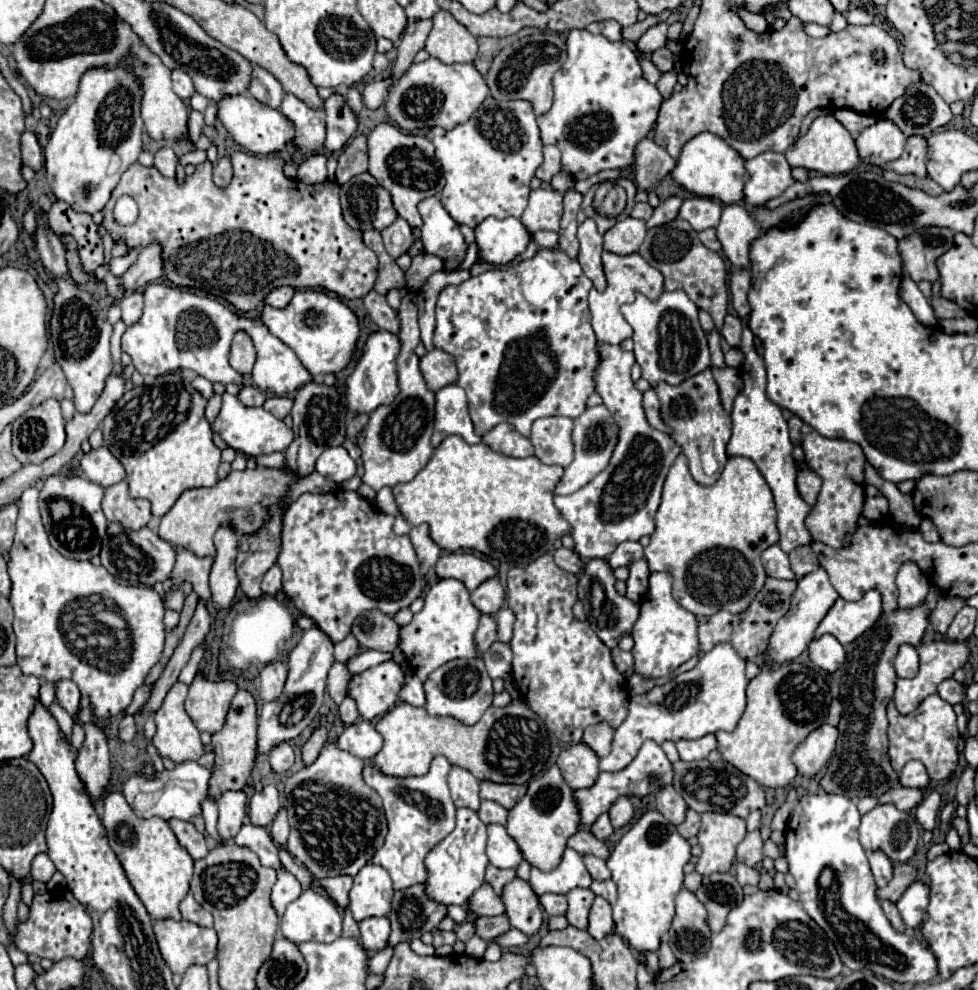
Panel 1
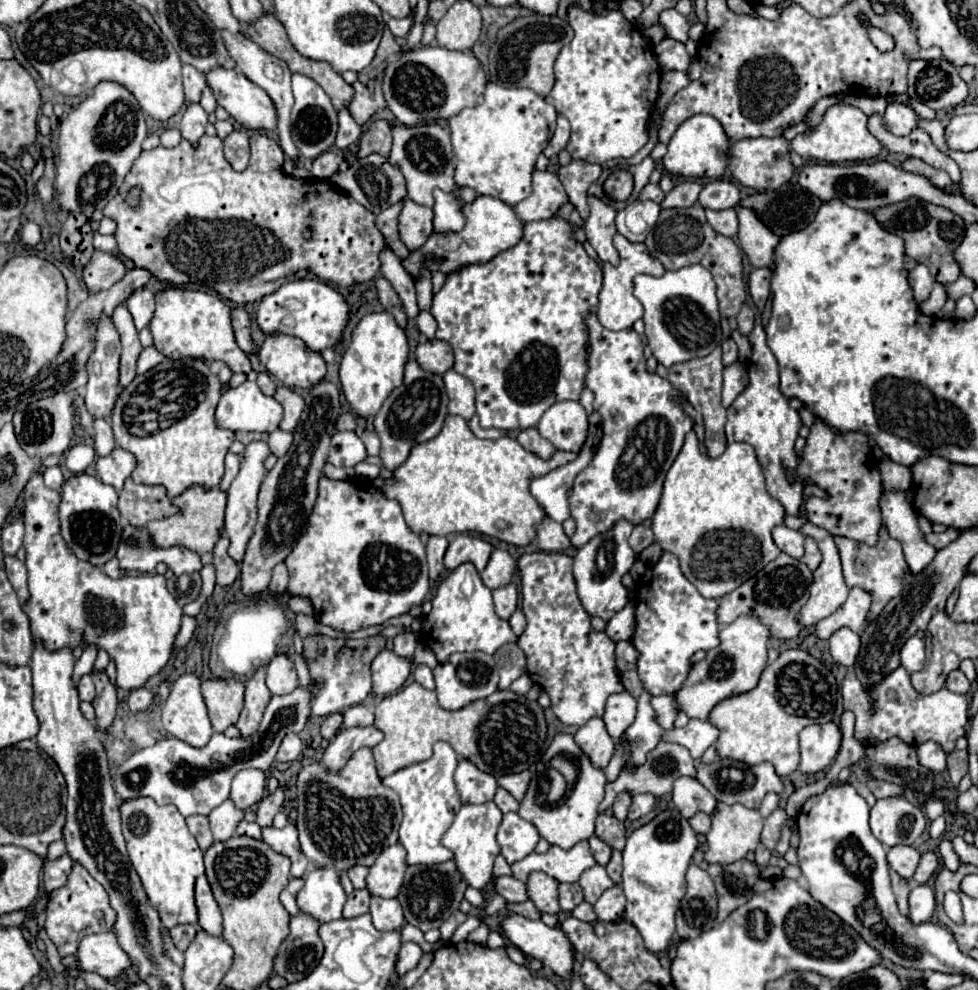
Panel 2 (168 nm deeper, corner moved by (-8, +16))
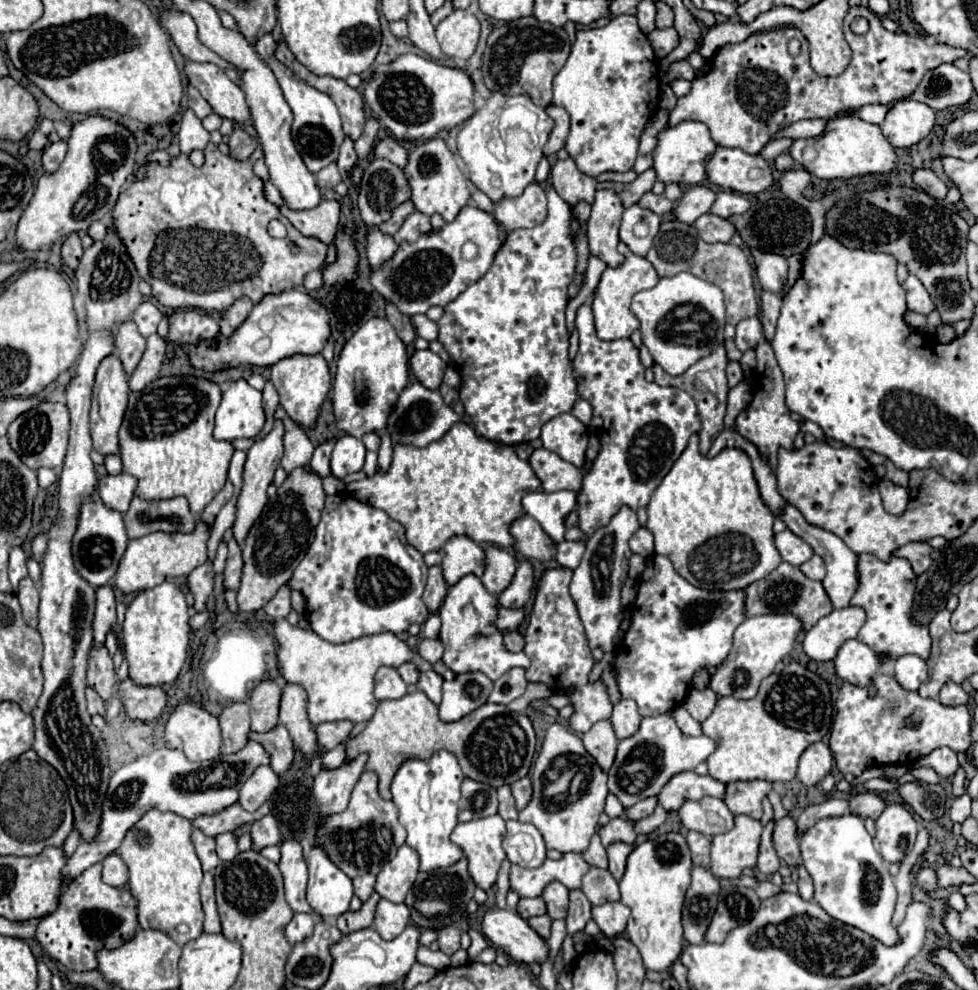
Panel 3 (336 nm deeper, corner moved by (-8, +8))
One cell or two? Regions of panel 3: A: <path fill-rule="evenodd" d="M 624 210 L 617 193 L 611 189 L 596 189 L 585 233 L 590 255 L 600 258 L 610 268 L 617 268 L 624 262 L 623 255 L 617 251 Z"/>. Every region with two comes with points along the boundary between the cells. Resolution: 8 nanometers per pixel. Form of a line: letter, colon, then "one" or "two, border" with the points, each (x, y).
A: one

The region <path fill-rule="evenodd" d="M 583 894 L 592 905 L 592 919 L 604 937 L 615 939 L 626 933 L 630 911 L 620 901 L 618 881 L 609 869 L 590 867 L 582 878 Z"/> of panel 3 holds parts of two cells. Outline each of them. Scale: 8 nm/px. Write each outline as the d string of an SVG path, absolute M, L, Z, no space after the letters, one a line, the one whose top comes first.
M590 867L582 878L581 891L592 907L605 902L620 901L618 881L613 878L609 869Z
M610 901L592 907L592 919L597 923L604 937L615 939L626 933L630 911L621 901Z

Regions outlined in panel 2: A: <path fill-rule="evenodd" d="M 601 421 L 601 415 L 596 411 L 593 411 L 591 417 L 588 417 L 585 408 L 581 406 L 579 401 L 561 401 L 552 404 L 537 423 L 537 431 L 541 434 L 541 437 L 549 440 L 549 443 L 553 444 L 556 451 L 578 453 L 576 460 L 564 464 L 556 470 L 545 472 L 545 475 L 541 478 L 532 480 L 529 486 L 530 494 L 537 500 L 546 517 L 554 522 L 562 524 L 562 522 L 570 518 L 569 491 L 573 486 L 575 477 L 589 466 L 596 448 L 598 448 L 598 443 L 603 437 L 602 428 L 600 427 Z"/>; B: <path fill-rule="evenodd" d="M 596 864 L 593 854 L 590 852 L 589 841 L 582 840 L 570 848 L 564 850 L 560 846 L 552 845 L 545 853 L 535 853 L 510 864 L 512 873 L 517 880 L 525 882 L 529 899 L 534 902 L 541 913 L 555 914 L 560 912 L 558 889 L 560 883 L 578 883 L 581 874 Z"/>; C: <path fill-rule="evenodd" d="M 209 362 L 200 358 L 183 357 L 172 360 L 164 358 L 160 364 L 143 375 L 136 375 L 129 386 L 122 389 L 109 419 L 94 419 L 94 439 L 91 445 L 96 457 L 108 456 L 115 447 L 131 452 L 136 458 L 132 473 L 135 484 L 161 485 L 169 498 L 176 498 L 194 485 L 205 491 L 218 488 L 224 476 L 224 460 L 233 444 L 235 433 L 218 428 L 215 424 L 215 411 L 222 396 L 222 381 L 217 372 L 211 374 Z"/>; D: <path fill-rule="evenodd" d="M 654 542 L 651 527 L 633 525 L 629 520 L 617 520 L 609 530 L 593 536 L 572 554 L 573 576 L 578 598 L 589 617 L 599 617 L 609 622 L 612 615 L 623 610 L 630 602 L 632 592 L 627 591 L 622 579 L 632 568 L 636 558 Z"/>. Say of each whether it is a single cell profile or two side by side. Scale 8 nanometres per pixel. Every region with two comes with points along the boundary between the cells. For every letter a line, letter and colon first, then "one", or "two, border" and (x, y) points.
A: two, border (588, 417), (587, 436), (581, 449), (577, 452)
B: two, border (526, 882), (527, 878), (535, 870), (547, 873), (560, 882)
C: two, border (109, 419), (112, 433), (116, 446)
D: two, border (635, 525), (628, 535), (627, 542), (628, 546), (637, 556)

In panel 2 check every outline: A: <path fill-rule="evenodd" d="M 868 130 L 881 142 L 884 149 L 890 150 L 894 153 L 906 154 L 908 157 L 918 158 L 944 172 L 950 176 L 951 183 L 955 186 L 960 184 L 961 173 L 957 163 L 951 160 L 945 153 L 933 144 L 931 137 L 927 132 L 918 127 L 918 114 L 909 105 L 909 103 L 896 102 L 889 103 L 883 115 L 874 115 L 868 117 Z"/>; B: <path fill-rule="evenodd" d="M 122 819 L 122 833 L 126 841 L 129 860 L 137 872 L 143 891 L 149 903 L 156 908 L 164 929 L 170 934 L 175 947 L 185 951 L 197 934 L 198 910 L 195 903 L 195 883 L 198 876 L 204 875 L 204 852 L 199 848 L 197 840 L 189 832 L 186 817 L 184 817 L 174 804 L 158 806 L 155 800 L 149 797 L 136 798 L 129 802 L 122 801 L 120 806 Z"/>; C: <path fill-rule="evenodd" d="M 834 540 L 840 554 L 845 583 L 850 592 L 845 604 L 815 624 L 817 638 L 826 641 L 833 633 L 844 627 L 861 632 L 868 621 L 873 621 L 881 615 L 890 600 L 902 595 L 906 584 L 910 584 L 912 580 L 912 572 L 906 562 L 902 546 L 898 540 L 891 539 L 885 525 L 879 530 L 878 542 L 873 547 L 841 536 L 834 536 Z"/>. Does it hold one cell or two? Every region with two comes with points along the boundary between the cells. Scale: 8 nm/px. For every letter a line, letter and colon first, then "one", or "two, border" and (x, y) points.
A: two, border (882, 115), (881, 119), (884, 127), (895, 135), (907, 135), (915, 127), (918, 127)
B: two, border (196, 924), (178, 923), (167, 930)
C: two, border (850, 589), (853, 586), (858, 586), (870, 595), (870, 605), (865, 618), (867, 621)

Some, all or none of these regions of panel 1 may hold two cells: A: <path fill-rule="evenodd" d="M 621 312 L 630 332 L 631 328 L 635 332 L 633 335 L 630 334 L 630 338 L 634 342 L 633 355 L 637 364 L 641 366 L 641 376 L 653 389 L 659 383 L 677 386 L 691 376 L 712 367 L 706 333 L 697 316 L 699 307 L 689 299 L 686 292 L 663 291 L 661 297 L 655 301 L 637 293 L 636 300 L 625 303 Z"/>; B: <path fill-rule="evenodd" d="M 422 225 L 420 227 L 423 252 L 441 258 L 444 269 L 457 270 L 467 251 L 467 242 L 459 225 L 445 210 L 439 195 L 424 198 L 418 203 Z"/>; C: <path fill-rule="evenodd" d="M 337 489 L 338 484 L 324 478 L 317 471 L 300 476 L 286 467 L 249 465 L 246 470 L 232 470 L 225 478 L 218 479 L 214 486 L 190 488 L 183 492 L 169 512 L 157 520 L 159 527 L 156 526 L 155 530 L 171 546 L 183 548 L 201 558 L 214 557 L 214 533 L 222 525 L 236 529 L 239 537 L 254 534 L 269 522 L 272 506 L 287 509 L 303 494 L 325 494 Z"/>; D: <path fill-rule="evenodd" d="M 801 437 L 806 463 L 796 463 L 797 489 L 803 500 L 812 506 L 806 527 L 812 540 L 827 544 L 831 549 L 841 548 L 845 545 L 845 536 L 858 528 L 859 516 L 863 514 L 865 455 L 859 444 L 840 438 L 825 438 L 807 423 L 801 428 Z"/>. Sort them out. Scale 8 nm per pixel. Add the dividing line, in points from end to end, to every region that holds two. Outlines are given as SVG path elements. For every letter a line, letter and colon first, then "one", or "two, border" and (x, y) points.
A: one
B: one
C: one
D: two, border (805, 463), (822, 480), (816, 501), (812, 507)

